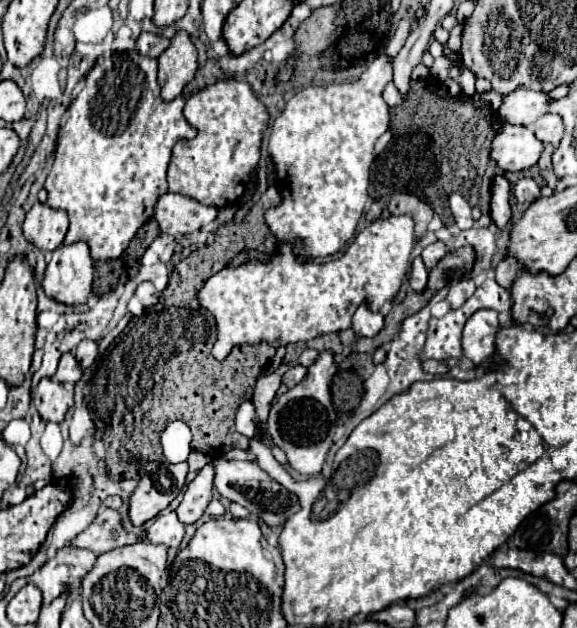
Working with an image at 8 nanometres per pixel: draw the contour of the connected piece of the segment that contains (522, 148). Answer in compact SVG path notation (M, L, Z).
M506 124L492 140L490 156L506 172L532 168L542 154L542 142L528 126Z

